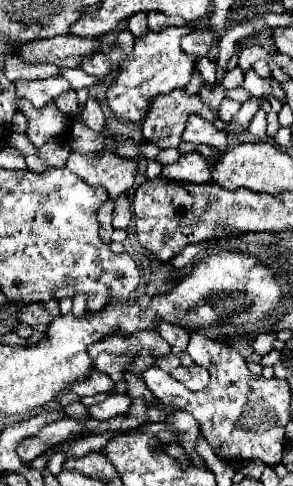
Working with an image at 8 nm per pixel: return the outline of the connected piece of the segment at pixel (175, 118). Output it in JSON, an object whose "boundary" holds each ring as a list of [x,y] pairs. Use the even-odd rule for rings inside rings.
{"boundary":[[[182,89],[174,93],[158,95],[150,101],[150,109],[142,121],[142,137],[160,149],[176,147],[182,141],[182,131],[192,113],[202,113],[210,123],[218,119],[216,111],[210,111],[198,95],[186,95]]]}

